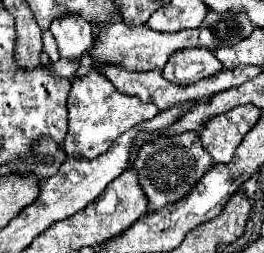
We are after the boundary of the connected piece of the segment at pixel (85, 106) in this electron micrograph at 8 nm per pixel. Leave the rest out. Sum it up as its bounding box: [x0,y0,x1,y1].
[65,70,159,160]

